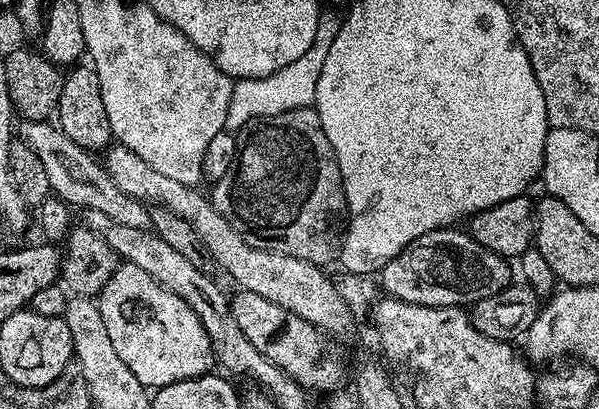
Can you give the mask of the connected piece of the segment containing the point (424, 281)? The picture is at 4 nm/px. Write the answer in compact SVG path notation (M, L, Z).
M445 229L442 231L431 231L412 242L411 247L402 249L398 257L386 261L386 265L378 273L378 283L384 287L389 296L401 299L414 305L426 305L427 307L464 307L482 301L486 297L494 297L506 286L504 274L510 267L509 260L503 255L486 249L467 230Z

